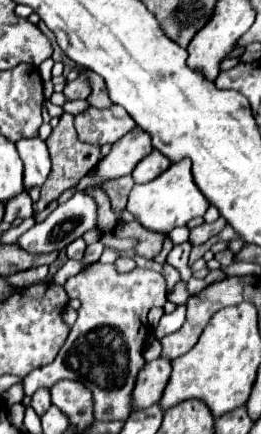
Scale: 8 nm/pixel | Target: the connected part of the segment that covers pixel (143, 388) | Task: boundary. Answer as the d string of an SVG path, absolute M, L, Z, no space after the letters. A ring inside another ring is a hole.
M157 357L151 363L147 363L137 375L137 385L133 391L133 407L145 409L145 407L151 407L153 403L159 403L167 387L169 375L171 375L169 359Z

